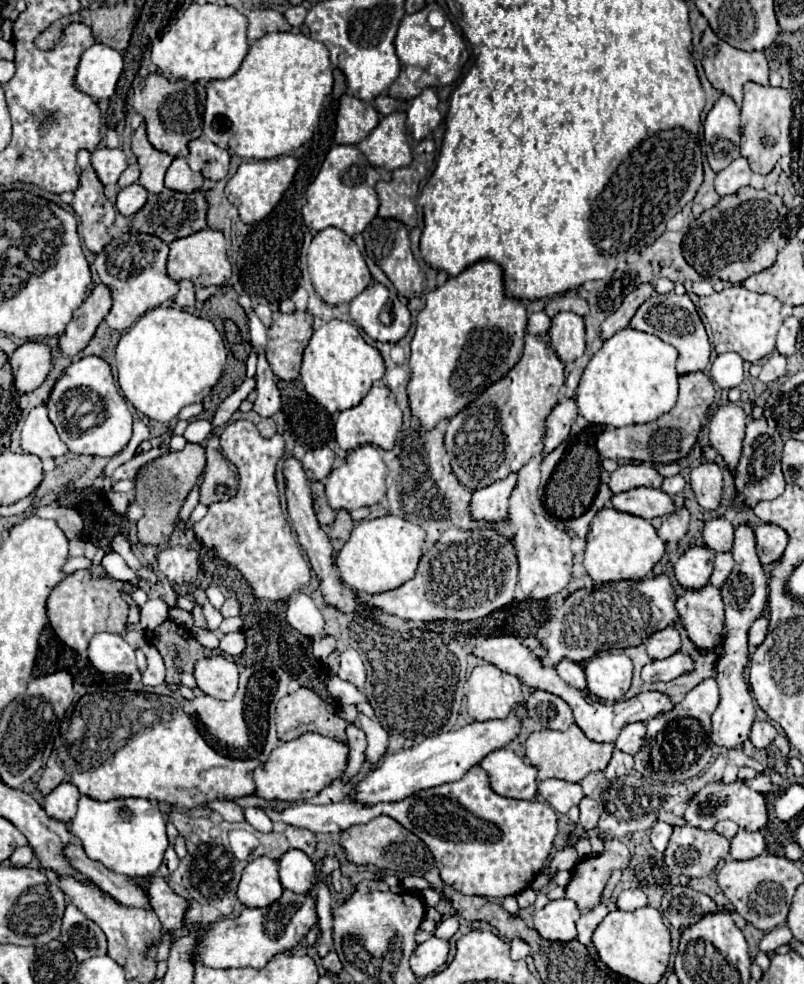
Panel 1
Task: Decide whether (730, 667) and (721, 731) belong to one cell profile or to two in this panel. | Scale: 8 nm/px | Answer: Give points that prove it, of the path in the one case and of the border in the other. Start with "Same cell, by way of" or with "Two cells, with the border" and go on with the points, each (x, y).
Same cell, by way of (734, 697)

